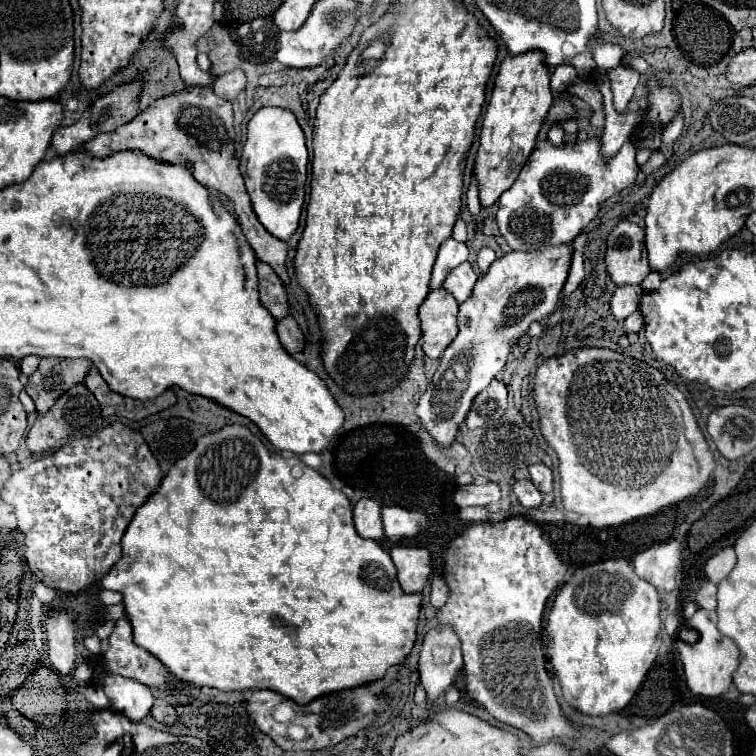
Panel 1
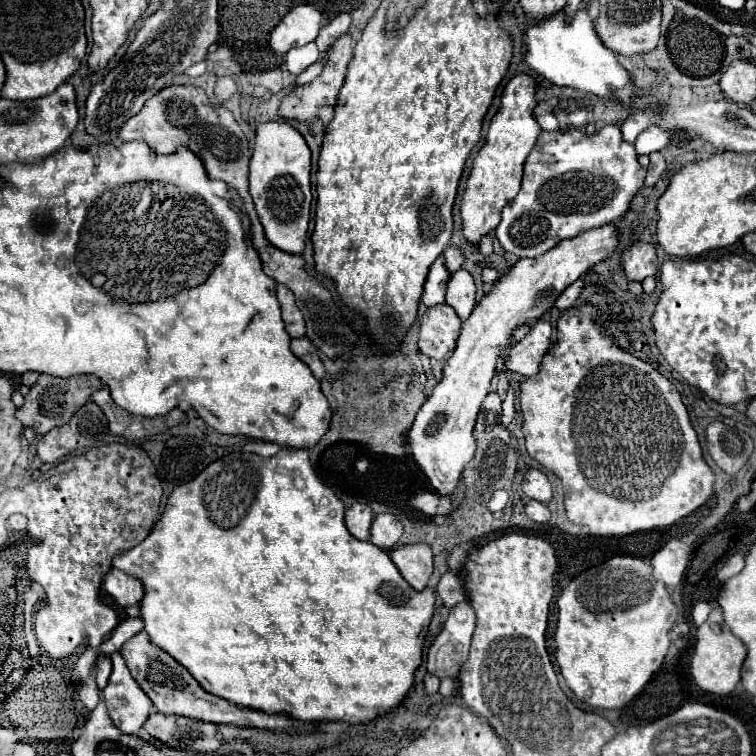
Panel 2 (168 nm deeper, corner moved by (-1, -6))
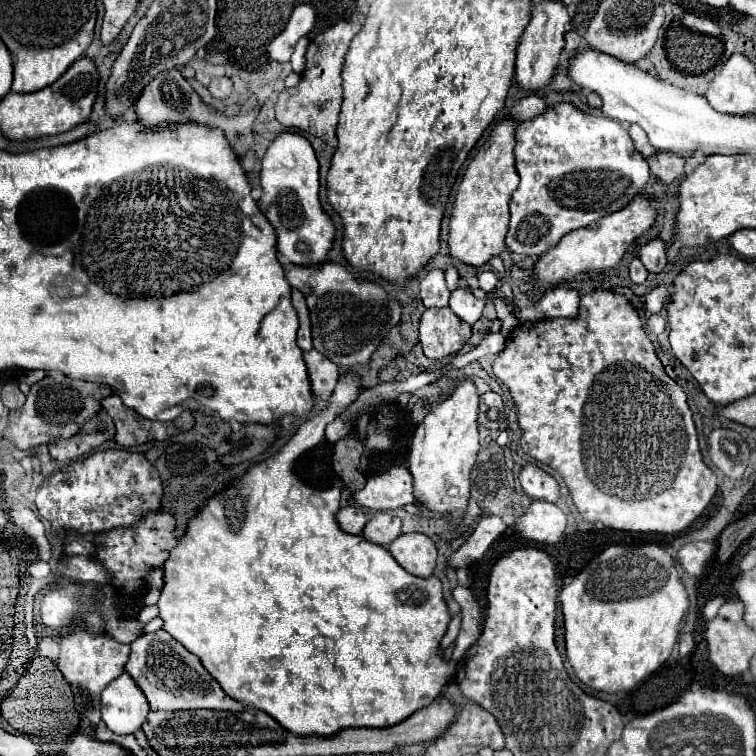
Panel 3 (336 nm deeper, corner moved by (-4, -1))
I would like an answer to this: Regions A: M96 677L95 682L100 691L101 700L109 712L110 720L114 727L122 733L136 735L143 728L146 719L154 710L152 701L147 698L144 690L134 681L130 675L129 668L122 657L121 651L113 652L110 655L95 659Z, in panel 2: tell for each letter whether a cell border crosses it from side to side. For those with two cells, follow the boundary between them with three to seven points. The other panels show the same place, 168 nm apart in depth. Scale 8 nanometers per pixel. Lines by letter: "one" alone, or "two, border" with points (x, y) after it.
A: two, border (109, 655), (112, 667), (107, 683), (100, 692)

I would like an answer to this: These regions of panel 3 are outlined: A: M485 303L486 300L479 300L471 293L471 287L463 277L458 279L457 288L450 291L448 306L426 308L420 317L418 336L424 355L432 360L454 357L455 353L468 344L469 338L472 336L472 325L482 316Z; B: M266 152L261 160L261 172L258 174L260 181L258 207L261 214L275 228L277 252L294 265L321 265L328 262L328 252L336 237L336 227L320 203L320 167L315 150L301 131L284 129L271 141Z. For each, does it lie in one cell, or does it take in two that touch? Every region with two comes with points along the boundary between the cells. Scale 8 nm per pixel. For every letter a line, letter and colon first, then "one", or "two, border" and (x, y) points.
A: two, border (447, 306), (459, 317), (471, 325)
B: one

